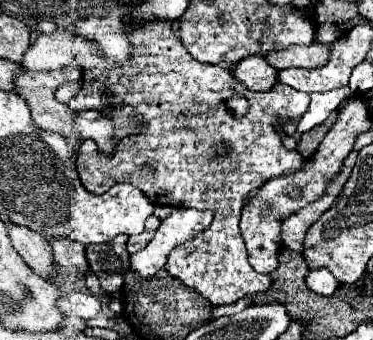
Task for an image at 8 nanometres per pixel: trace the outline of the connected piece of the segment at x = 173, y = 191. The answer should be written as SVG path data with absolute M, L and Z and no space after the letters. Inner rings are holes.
M150 22L140 28L134 28L130 40L134 44L132 58L116 66L114 62L100 60L100 56L94 52L88 40L78 38L70 28L58 26L54 34L40 34L22 60L22 66L34 72L51 71L68 64L80 66L84 72L82 88L68 102L70 110L98 110L104 118L110 118L114 122L116 150L108 158L104 158L104 154L98 150L96 144L82 144L78 148L76 168L82 186L92 194L104 194L114 182L128 182L140 188L152 204L212 210L214 212L212 225L200 236L178 246L178 250L174 250L174 254L168 256L166 270L182 282L184 278L188 278L186 286L198 290L206 300L212 302L212 306L232 304L254 292L268 290L272 278L268 274L256 274L248 264L248 254L238 228L240 212L246 196L252 190L260 188L274 176L286 176L292 174L292 170L300 170L304 166L304 158L296 150L286 150L282 146L278 128L284 122L302 118L302 114L308 108L310 94L292 90L290 86L280 82L276 82L274 88L270 88L268 92L246 90L238 80L230 76L228 70L194 60L182 46L180 38L174 36L170 22ZM236 94L242 94L248 100L246 116L236 116L234 110L230 110L226 104L228 98ZM134 116L140 118L140 124L132 126L130 120ZM224 144L230 144L230 152L218 154L218 148L222 148Z

